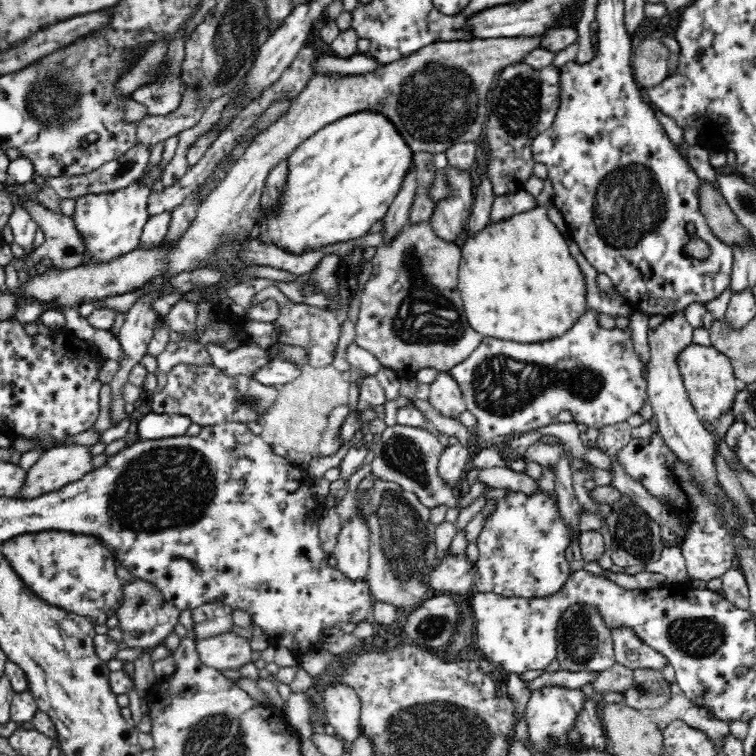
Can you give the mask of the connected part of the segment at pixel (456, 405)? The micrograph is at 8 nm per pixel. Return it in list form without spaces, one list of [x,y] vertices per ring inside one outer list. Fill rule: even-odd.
[[[440,371],[430,384],[429,402],[442,416],[450,418],[458,418],[467,410],[460,387],[448,372]]]

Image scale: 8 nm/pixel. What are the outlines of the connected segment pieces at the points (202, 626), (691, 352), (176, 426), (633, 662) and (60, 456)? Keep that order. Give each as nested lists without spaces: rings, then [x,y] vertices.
[[[211,602],[191,610],[194,619],[194,638],[204,640],[232,632],[232,608],[226,604]]]
[[[690,343],[685,346],[676,357],[676,362],[692,407],[696,409],[696,415],[700,422],[710,423],[720,418],[726,411],[732,409],[737,390],[737,378],[728,356],[720,353],[716,347],[702,346]]]
[[[147,413],[137,423],[140,440],[158,440],[173,436],[184,436],[192,420],[180,414]]]
[[[626,626],[611,630],[615,662],[628,668],[661,670],[668,663],[660,652],[647,646],[635,633]]]
[[[60,445],[42,452],[27,470],[18,499],[33,500],[60,490],[80,480],[92,469],[90,448],[82,445]]]

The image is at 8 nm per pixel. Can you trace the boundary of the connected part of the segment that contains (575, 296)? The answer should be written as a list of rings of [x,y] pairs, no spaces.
[[[551,200],[548,205],[536,206],[526,212],[521,212],[512,215],[510,218],[493,222],[479,230],[476,234],[469,237],[462,237],[459,241],[461,247],[461,259],[458,267],[459,291],[461,300],[463,301],[465,316],[470,323],[470,326],[476,332],[482,334],[484,337],[508,339],[509,341],[520,343],[544,342],[551,338],[558,338],[563,335],[575,322],[576,319],[586,310],[588,306],[586,303],[586,287],[582,271],[580,270],[577,260],[571,255],[570,247],[566,242],[564,234],[562,234],[556,224],[548,218],[549,207],[554,204]]]

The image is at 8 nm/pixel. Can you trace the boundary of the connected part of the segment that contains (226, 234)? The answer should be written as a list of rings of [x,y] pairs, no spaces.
[[[540,34],[540,36],[534,37],[436,42],[424,46],[424,49],[418,50],[407,58],[402,58],[400,61],[388,65],[381,65],[380,69],[366,72],[366,74],[356,74],[356,76],[314,75],[306,88],[290,104],[288,112],[251,140],[242,157],[229,169],[219,185],[207,195],[206,200],[201,202],[196,218],[175,243],[164,245],[164,241],[162,241],[149,249],[138,247],[136,250],[117,256],[108,262],[90,263],[68,270],[49,267],[39,275],[33,274],[19,286],[22,299],[32,299],[32,301],[38,301],[40,305],[56,303],[62,309],[78,308],[83,303],[92,303],[133,291],[142,284],[158,278],[158,276],[167,276],[170,279],[178,276],[180,272],[204,268],[210,262],[210,256],[218,248],[222,248],[222,244],[228,244],[234,240],[244,240],[248,234],[253,234],[256,218],[260,214],[261,190],[270,171],[276,168],[282,160],[289,160],[295,148],[310,138],[317,130],[349,114],[362,111],[383,114],[398,129],[413,153],[445,151],[458,142],[480,140],[482,130],[484,130],[484,122],[487,122],[489,114],[488,108],[486,108],[487,96],[496,74],[514,63],[521,62],[527,55],[538,49],[543,41],[543,36]]]

